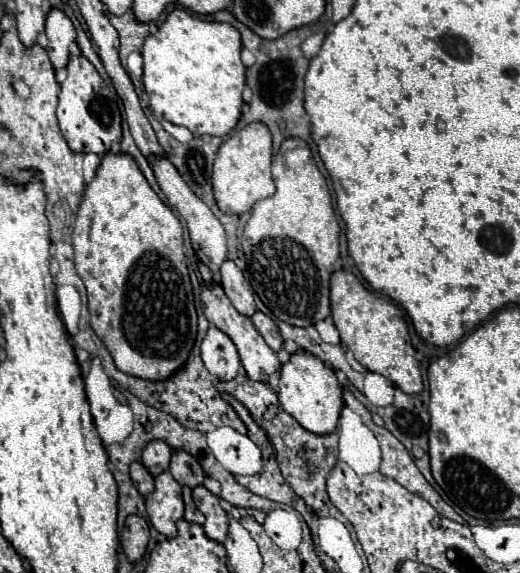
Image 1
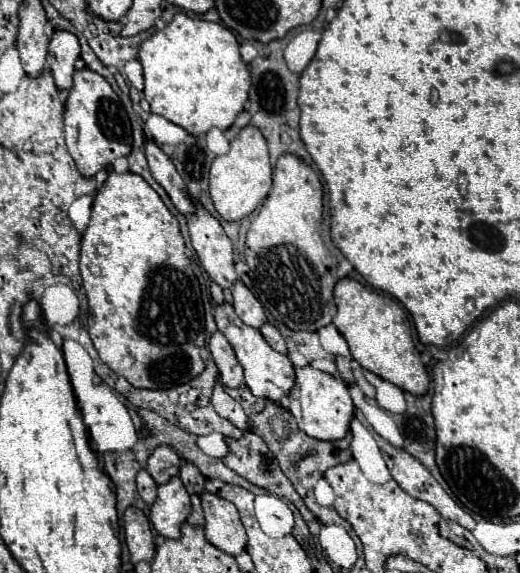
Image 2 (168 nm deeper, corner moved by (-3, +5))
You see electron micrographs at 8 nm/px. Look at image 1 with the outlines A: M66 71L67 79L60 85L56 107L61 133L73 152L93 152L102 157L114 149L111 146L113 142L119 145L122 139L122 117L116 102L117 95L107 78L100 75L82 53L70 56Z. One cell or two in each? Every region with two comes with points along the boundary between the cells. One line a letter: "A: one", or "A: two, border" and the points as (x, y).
A: one

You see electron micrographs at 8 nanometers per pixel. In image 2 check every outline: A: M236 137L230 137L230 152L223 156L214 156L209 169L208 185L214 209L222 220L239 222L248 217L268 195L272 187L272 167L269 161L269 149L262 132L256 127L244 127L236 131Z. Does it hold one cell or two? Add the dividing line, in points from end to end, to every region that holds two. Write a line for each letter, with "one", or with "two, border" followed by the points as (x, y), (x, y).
A: one

